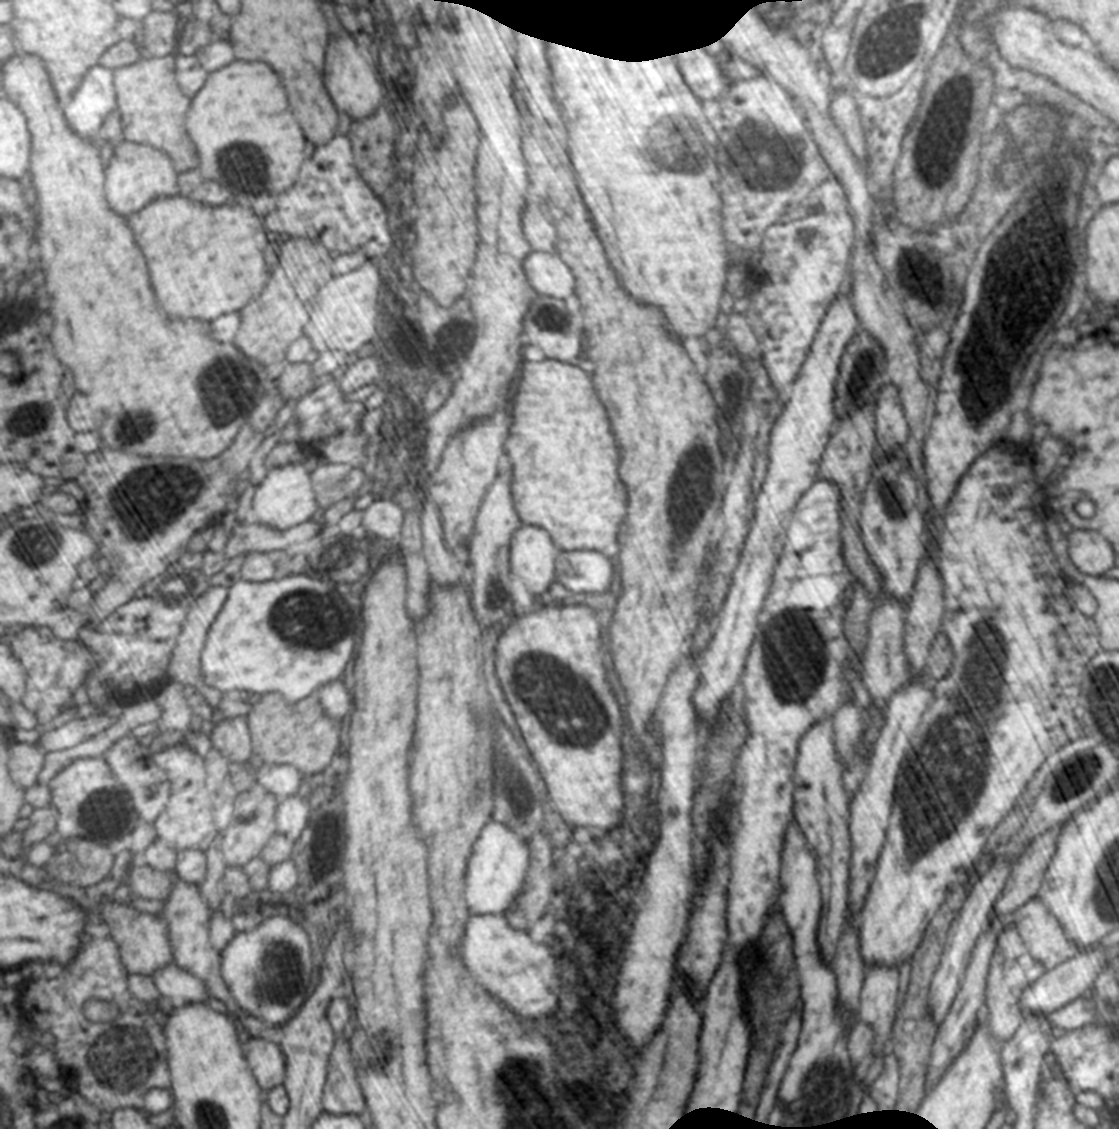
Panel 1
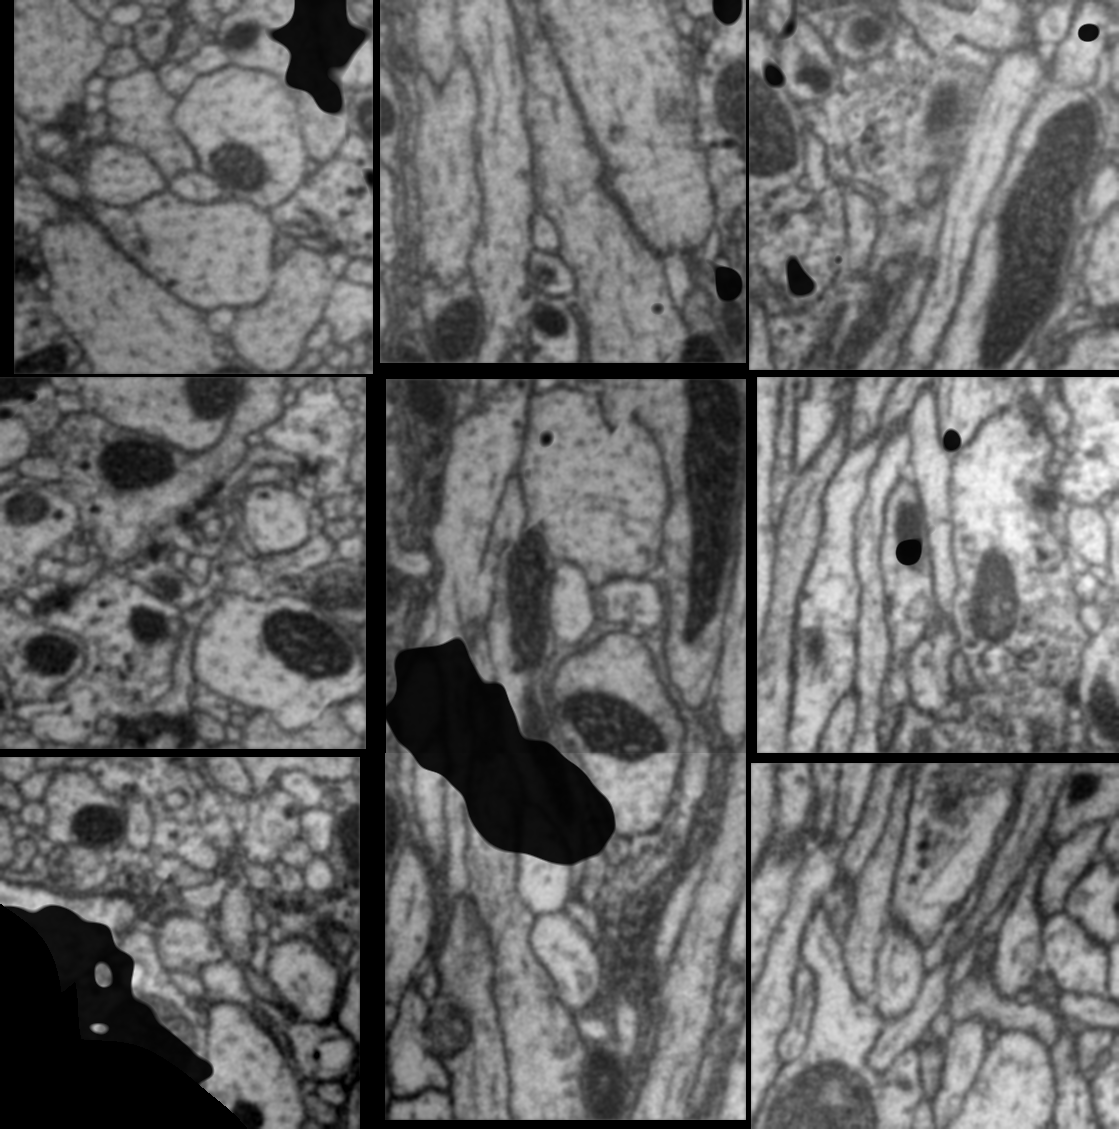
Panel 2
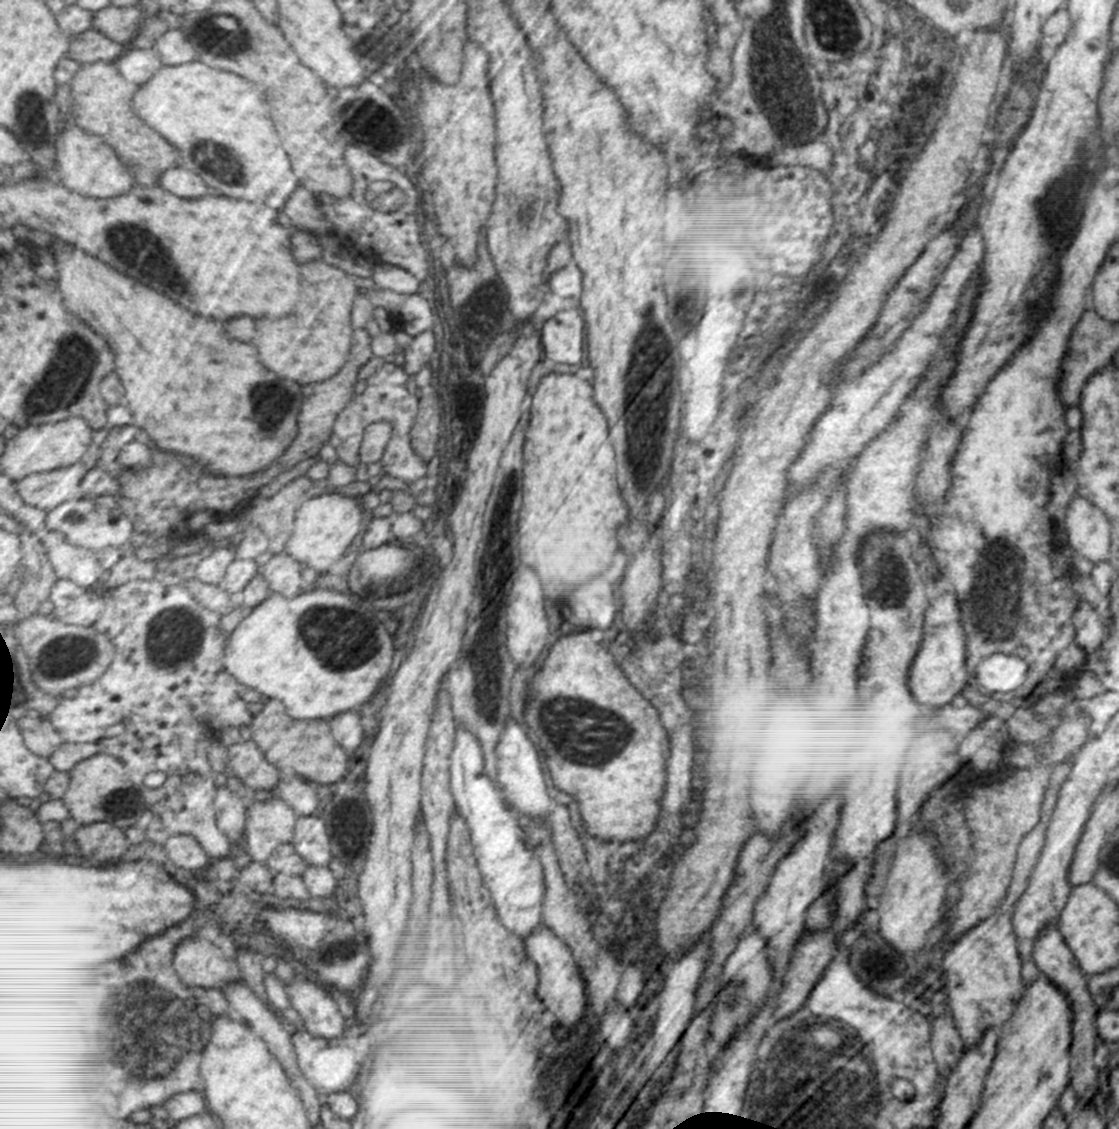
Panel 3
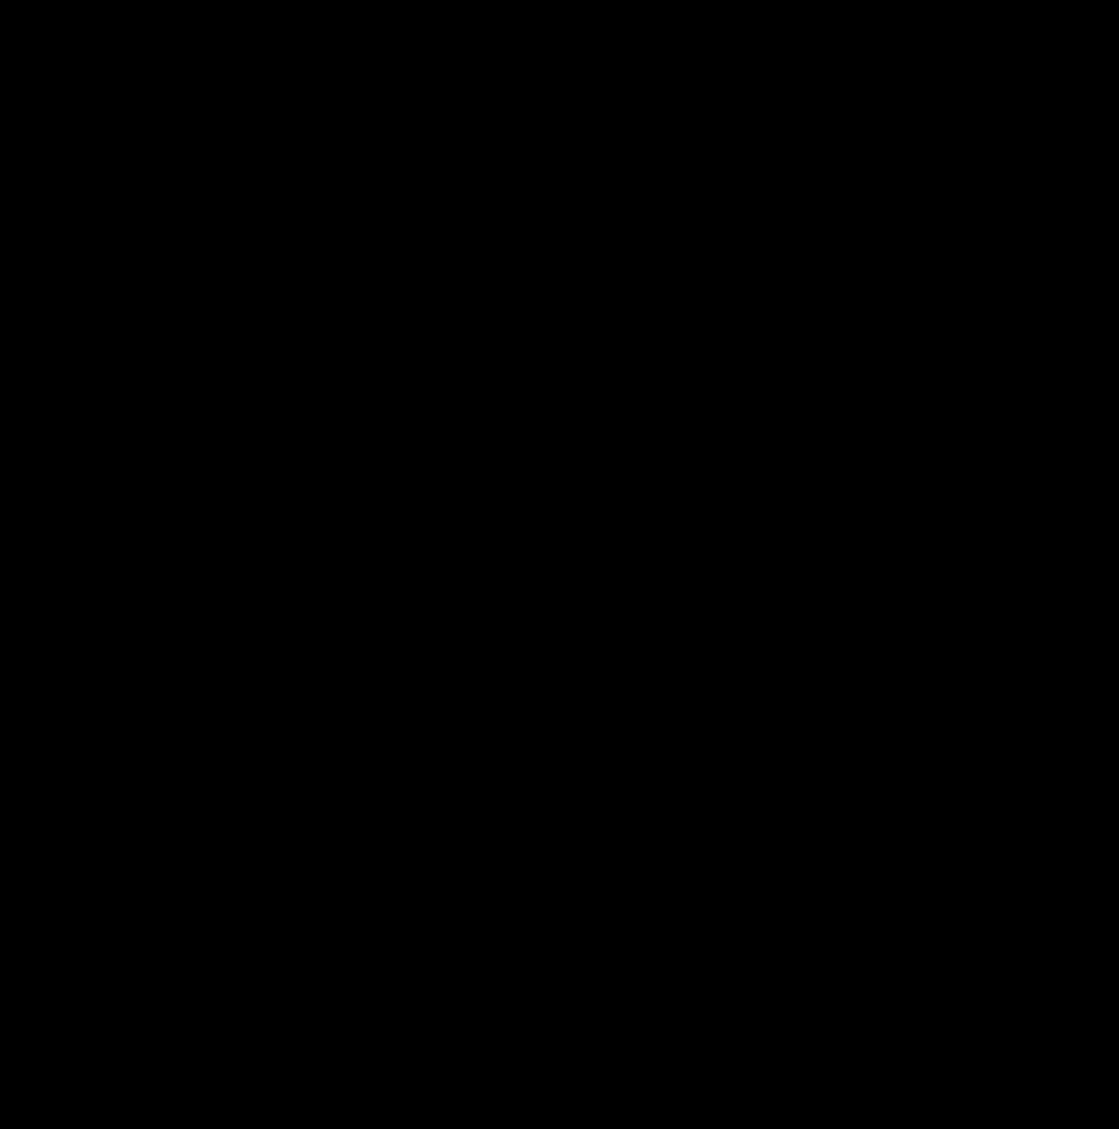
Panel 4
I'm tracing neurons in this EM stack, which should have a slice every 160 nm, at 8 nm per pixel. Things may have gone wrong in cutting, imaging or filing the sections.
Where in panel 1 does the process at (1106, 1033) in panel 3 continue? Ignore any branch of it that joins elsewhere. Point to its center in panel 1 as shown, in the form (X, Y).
(1023, 1055)

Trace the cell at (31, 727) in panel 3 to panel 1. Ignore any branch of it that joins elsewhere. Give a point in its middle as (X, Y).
(26, 762)

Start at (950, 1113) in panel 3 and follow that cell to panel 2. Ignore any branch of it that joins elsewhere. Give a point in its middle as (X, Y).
(967, 1046)

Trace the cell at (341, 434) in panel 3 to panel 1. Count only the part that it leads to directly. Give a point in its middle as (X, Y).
(332, 428)

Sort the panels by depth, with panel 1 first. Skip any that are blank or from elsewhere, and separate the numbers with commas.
1, 2, 3

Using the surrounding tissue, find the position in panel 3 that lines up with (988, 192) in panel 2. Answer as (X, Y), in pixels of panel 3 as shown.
(996, 192)

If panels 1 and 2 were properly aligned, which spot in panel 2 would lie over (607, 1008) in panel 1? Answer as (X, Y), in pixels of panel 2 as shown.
(628, 984)

